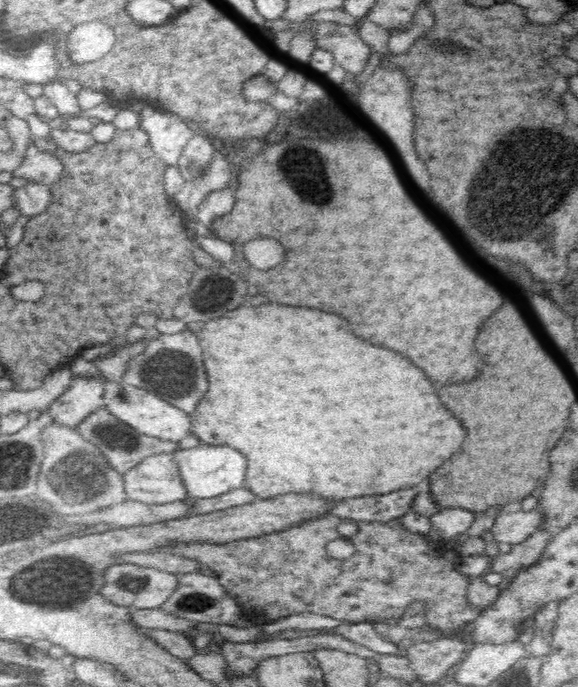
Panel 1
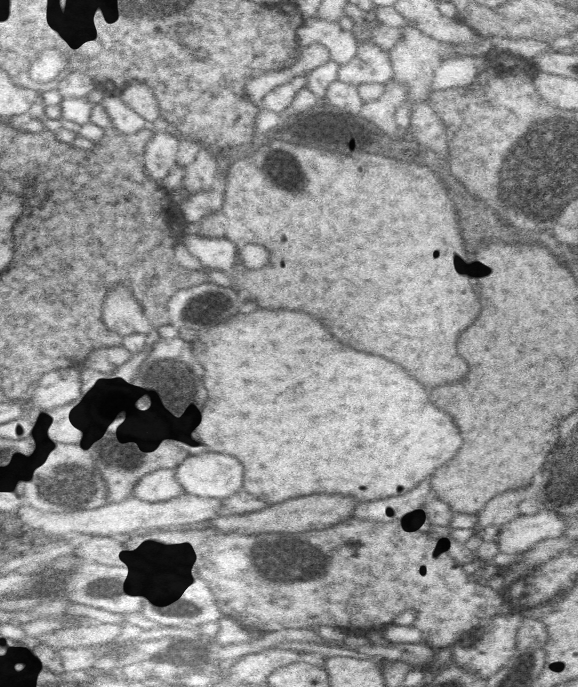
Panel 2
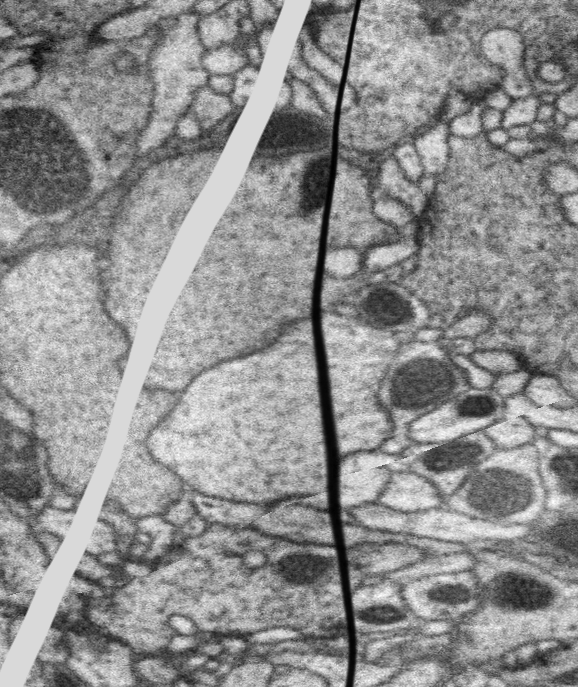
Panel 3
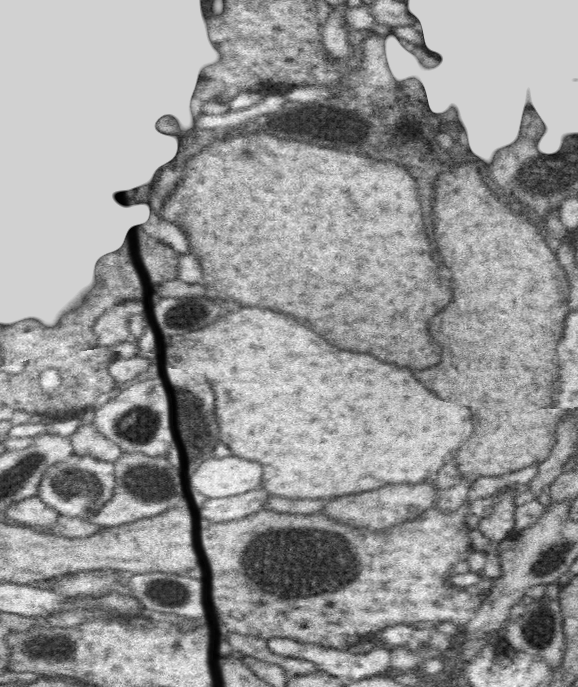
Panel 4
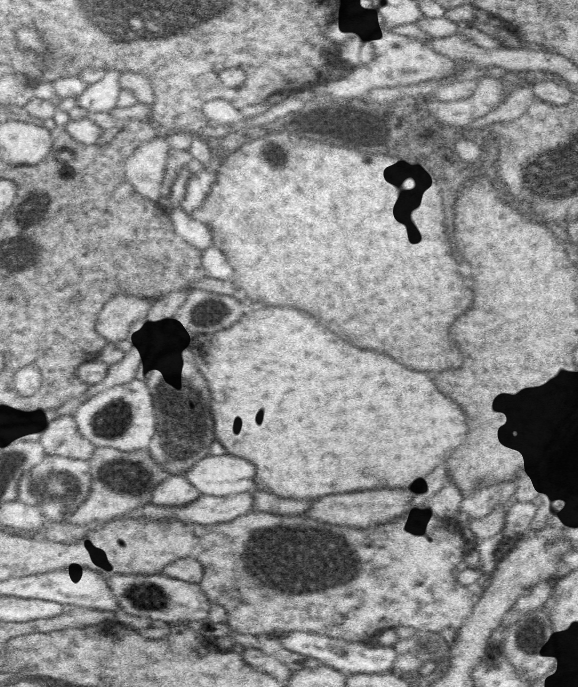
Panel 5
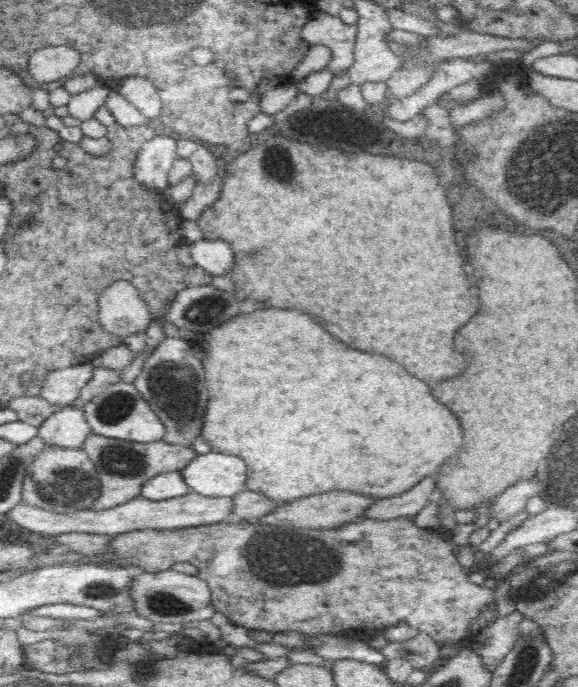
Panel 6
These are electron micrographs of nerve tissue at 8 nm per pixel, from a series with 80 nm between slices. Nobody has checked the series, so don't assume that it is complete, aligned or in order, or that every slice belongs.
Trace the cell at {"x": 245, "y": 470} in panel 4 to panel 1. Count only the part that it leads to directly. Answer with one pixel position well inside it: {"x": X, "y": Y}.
{"x": 207, "y": 471}

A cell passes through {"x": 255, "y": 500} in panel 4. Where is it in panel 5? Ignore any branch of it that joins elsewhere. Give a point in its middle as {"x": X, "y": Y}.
{"x": 208, "y": 510}

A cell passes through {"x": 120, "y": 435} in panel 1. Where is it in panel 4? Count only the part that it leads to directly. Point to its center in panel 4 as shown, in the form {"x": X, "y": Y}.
{"x": 146, "y": 486}

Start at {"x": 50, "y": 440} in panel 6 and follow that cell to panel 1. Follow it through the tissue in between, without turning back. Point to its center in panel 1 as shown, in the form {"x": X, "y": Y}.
{"x": 86, "y": 394}

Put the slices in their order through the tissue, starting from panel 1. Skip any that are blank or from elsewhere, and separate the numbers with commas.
1, 3, 2, 6, 5, 4

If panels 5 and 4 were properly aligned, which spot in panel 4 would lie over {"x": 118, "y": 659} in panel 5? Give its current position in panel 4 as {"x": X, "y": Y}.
{"x": 147, "y": 657}

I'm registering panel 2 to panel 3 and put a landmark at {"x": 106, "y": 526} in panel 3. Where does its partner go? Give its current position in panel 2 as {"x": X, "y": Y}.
{"x": 500, "y": 525}

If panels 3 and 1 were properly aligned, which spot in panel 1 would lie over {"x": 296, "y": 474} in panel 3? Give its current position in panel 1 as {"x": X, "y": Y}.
{"x": 321, "y": 467}

